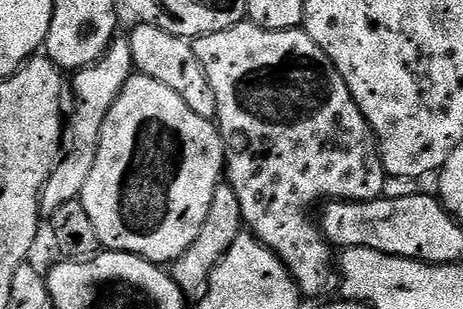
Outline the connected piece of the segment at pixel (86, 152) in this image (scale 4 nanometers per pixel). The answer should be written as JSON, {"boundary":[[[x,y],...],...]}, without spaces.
{"boundary":[[[117,38],[108,47],[108,52],[89,68],[79,69],[70,80],[70,96],[76,99],[76,105],[70,108],[70,139],[66,144],[60,164],[54,174],[46,182],[44,192],[40,195],[41,213],[57,212],[66,202],[77,199],[86,186],[86,178],[90,178],[90,170],[94,170],[94,162],[98,154],[98,142],[102,122],[106,122],[106,114],[110,114],[110,106],[122,94],[122,86],[134,75],[130,42],[127,38]]]}

